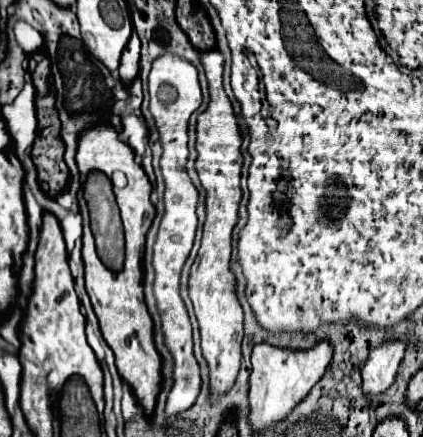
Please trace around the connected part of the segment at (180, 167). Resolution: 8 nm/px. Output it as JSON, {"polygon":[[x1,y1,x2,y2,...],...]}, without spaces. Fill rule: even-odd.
{"polygon":[[162,53,152,61,152,69,148,75,148,89,150,89,150,111,156,119,156,127,160,131,160,143,164,147,162,155,162,175,166,181,166,213,160,223,160,231,154,243,154,295,158,301,158,313,162,317,162,331,166,347,174,357,174,385,168,393,166,401,166,415,176,415,192,407,200,393,200,367,192,353,192,327,180,297,180,271,184,261,190,255,194,233,198,227,196,205,198,205,198,189,190,181,186,173,188,161,188,119,200,107,202,93,198,85,198,71,192,63,176,53]]}

